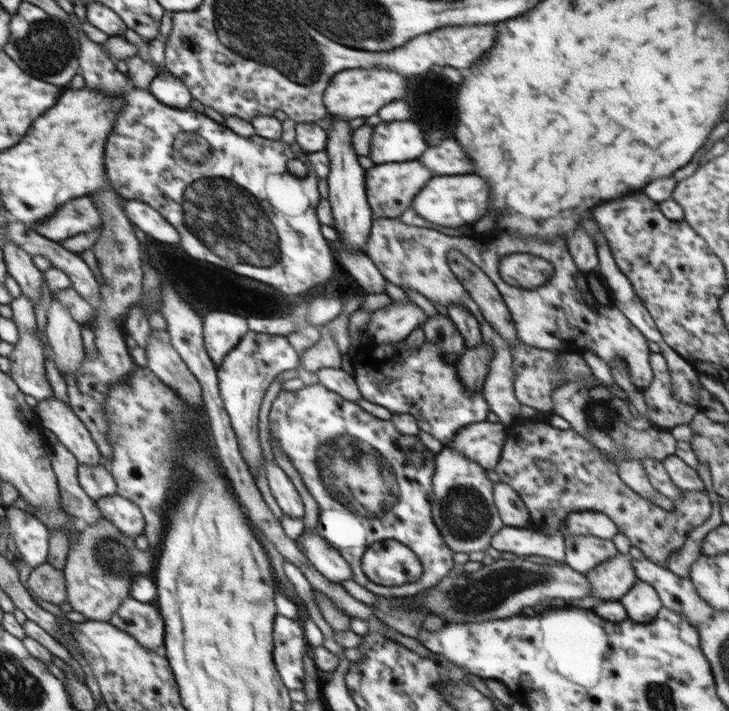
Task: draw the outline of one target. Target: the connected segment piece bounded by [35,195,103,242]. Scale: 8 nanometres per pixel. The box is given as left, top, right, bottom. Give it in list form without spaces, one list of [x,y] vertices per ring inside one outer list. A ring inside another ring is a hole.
[[[80,196],[67,201],[56,209],[44,222],[35,226],[35,231],[54,241],[61,241],[81,232],[103,228],[103,220],[93,198]]]

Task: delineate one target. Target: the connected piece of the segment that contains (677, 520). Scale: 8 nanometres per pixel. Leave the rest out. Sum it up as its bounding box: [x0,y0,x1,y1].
[495,420,712,569]

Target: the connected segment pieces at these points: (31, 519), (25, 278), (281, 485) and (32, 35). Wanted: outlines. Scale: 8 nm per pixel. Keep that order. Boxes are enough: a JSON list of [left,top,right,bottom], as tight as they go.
[[5,507,51,569],[1,239,43,306],[265,462,304,518],[3,1,80,86]]

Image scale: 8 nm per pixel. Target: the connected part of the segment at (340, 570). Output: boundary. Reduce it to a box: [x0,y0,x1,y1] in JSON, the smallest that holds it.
[299,532,353,583]

